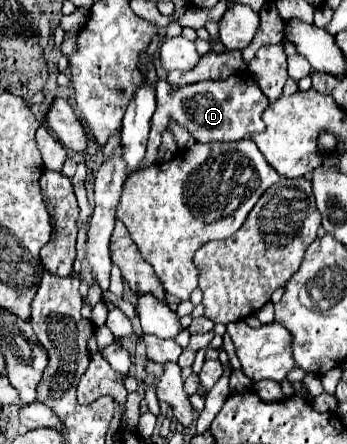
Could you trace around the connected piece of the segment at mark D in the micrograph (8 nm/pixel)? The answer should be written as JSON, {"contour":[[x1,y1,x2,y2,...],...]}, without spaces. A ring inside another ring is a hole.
{"contour":[[241,72,237,76,229,76,227,80,219,82,197,82,183,88,173,88,169,82,161,80,157,82,157,110,151,120,151,132,147,140,147,152,141,162,141,170,145,166,151,166,157,162,157,148,161,144,161,132,167,130,169,122,175,120,181,126,185,126,193,138,201,144,207,142,235,142,241,138,249,138,255,132,265,130,265,124,261,120,261,114,269,106,269,100,259,90,259,86,253,82,253,76,249,72]]}

